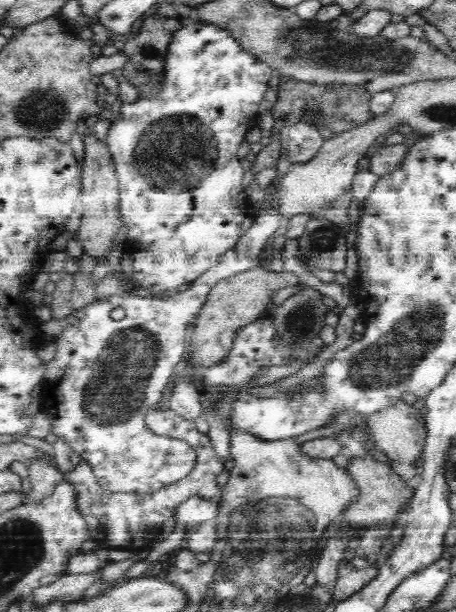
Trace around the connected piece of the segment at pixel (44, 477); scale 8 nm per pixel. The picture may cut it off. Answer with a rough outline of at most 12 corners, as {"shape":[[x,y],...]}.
{"shape":[[44,459],[27,463],[28,502],[51,494],[62,480],[59,469]]}

